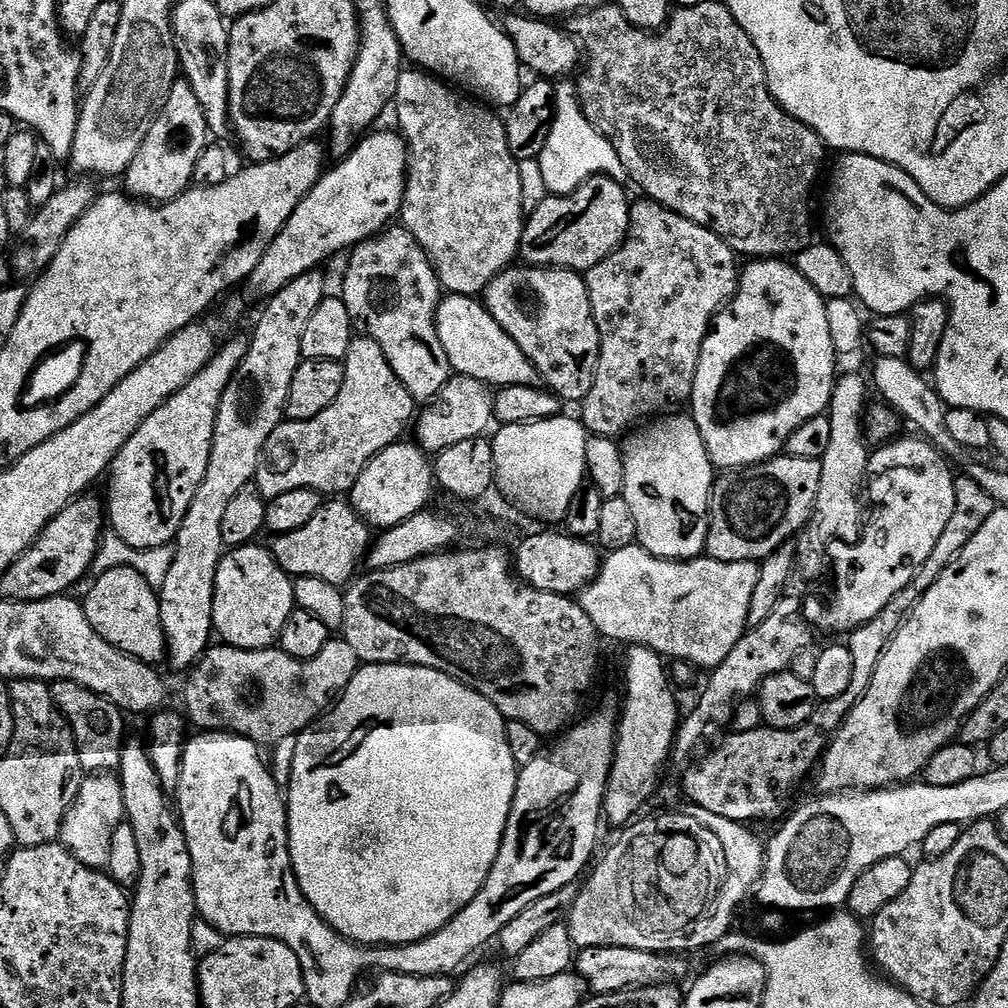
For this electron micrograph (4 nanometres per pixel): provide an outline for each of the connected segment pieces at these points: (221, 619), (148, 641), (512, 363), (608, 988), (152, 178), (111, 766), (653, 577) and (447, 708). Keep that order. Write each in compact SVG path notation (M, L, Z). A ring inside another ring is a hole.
M259 543L243 544L240 548L225 551L216 571L214 582L214 614L212 627L215 635L220 636L225 645L234 648L271 648L279 641L282 626L286 626L286 618L295 612L296 585L293 577L282 570L279 562L273 558L267 547L259 548Z
M115 568L109 572L101 572L95 577L88 597L83 597L84 613L102 638L110 642L118 650L138 658L153 666L165 663L168 654L168 643L162 628L160 598L157 589L151 588L132 568Z
M445 295L436 311L436 329L438 338L442 338L442 350L446 350L446 358L450 358L453 373L480 379L500 388L537 383L535 366L528 361L518 342L514 342L514 338L510 338L510 334L506 334L506 330L498 326L498 322L479 299Z
M622 946L581 948L574 960L575 975L582 977L589 993L605 996L627 988L649 988L652 984L666 984L679 981L679 976L688 972L687 959L676 954L630 950Z
M177 79L170 90L170 98L166 98L166 106L160 117L150 126L150 134L142 142L134 162L130 162L123 187L133 197L145 202L163 202L173 200L187 192L192 184L194 166L198 166L198 158L209 148L210 133L206 126L206 114L202 114L202 106L188 81Z
M54 680L51 681L50 687L58 710L72 728L81 769L88 774L108 774L119 769L120 751L126 743L125 713L121 712L114 702L94 694L94 690L86 690L86 686L78 686L78 682Z
M634 543L626 546L626 550L607 553L599 575L584 589L578 603L584 607L586 614L590 614L597 632L605 641L621 640L624 646L649 648L669 661L685 661L697 669L711 670L723 662L730 650L734 650L749 627L748 615L759 577L760 564L755 560L660 560Z
M364 664L344 687L332 707L316 723L295 737L292 776L286 782L288 845L296 881L314 911L335 932L361 946L413 944L446 926L482 890L500 853L510 806L514 802L518 765L506 742L502 713L482 694L450 678L445 672L413 664Z

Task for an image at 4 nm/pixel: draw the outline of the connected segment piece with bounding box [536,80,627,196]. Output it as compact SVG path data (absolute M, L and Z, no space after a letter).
M568 80L556 84L556 114L550 137L546 140L542 154L537 157L536 166L540 168L540 176L549 195L568 196L590 177L604 175L623 179L627 172L622 166L612 143L602 135L581 108L578 88Z

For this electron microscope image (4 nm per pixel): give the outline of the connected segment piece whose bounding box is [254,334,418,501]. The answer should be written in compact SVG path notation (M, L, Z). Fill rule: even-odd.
M360 334L353 339L350 350L344 355L344 381L342 382L342 394L338 394L338 398L334 398L334 402L330 406L326 406L326 410L322 410L322 414L318 414L318 418L310 418L309 420L288 420L281 423L279 428L274 430L274 434L270 434L270 438L266 442L266 446L262 450L262 458L258 462L258 470L256 471L255 485L258 491L267 501L278 498L278 494L290 494L290 490L298 490L299 488L309 488L321 494L327 494L329 497L336 498L341 494L351 493L354 482L358 482L358 478L362 474L362 470L372 461L376 455L382 450L386 450L386 446L397 443L401 439L400 436L404 432L404 427L413 423L414 417L418 412L417 401L406 390L406 386L402 386L402 382L398 378L398 374L394 374L394 370L390 366L390 362L386 358L386 354L382 354L382 346L378 346L378 342L374 342L372 337L367 334Z

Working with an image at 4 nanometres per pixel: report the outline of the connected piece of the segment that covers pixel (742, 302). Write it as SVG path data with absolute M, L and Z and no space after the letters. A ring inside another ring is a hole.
M756 258L745 263L738 276L736 293L732 295L726 307L716 313L716 318L712 322L712 329L706 334L702 342L702 354L698 358L698 374L694 378L694 390L690 401L690 415L693 422L698 426L702 434L702 442L706 442L706 450L710 454L713 465L720 470L739 470L742 468L752 468L755 464L765 464L767 460L772 460L781 455L787 449L790 434L798 430L810 418L823 416L829 411L832 403L832 391L836 388L838 371L836 372L836 361L838 355L834 342L830 338L829 323L827 321L827 306L824 296L802 278L802 274L796 268L795 263L784 258Z

